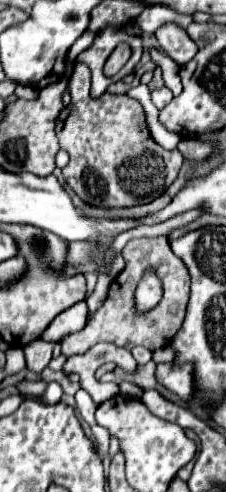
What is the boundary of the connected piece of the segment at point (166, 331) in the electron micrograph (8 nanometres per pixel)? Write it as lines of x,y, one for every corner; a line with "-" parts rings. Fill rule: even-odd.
159,236
159,238
139,238
139,240
131,240
131,242
123,248
121,254
123,254
127,266
125,266
125,270
111,282
109,296
107,296
107,300
103,302
103,306
95,312
95,316
87,322
87,326
85,326
83,330
79,330
79,332
69,334
69,336
63,338
63,348
61,348
61,352
63,352
67,358
69,358
69,356
75,356
75,354
87,352
87,350
89,350
91,346
95,346
97,342
113,342
113,344
117,344
117,346
121,346
121,348
127,348
127,350
131,350
133,346
145,346
147,350
153,352
153,350
159,350
159,348
171,344
175,332
179,332
179,328
181,328
181,324
183,324
183,320
185,320
185,310
187,310
187,300
189,300
189,272
187,272
187,266
183,264
183,260
181,260
179,256
175,256
173,250
169,248
167,238
165,238
165,236
-
149,266
153,266
153,268
157,270
159,278
163,280
163,290
165,290
165,292
163,292
163,300
161,300
159,306
153,308
151,312
145,312
145,314
135,316
135,314
133,314
133,306
135,306
135,302
133,302
133,292
135,292
135,288
137,288
137,282
139,282
141,276
143,276
143,270
149,268

